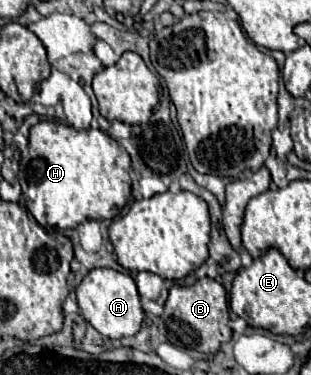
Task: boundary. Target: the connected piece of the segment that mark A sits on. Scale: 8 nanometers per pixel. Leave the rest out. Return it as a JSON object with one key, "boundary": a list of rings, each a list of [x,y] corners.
{"boundary":[[[97,268],[91,270],[81,284],[75,288],[77,304],[81,308],[83,318],[99,330],[107,338],[125,338],[139,332],[141,322],[145,318],[145,312],[141,308],[141,298],[137,292],[137,286],[133,278],[125,272],[117,272],[111,268]]]}

